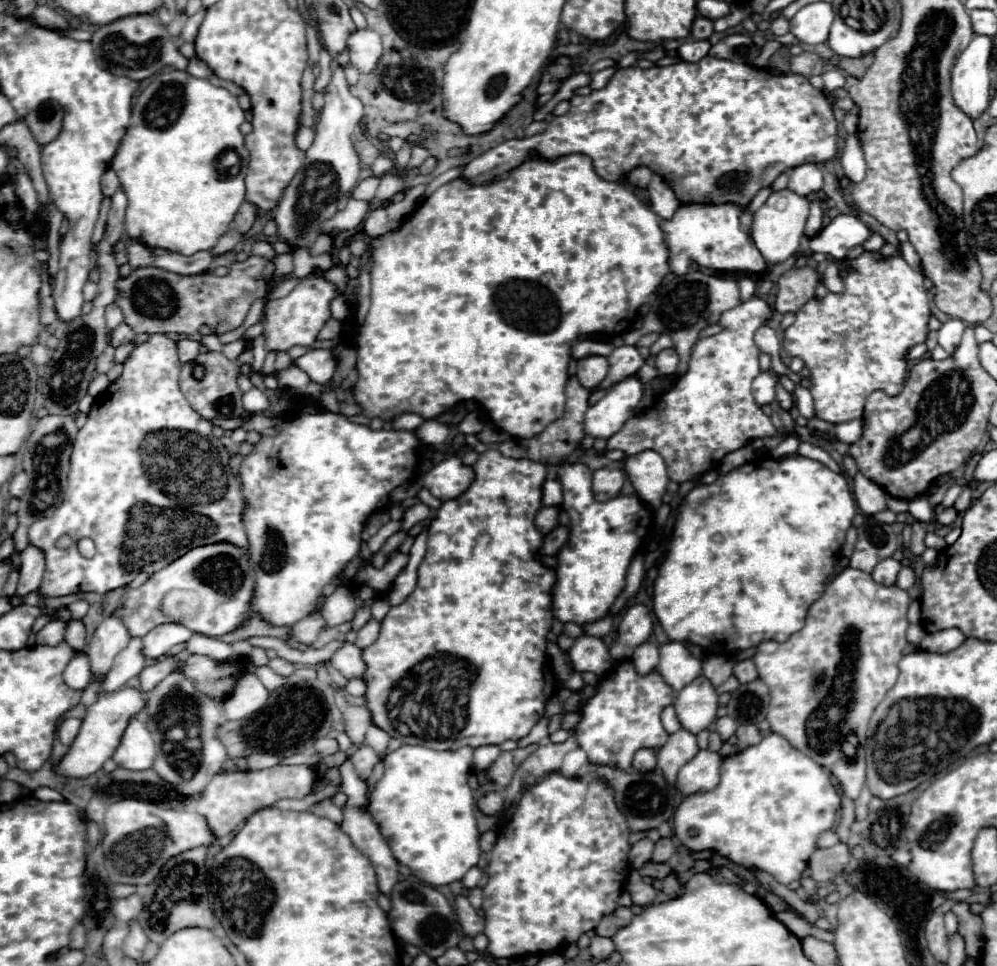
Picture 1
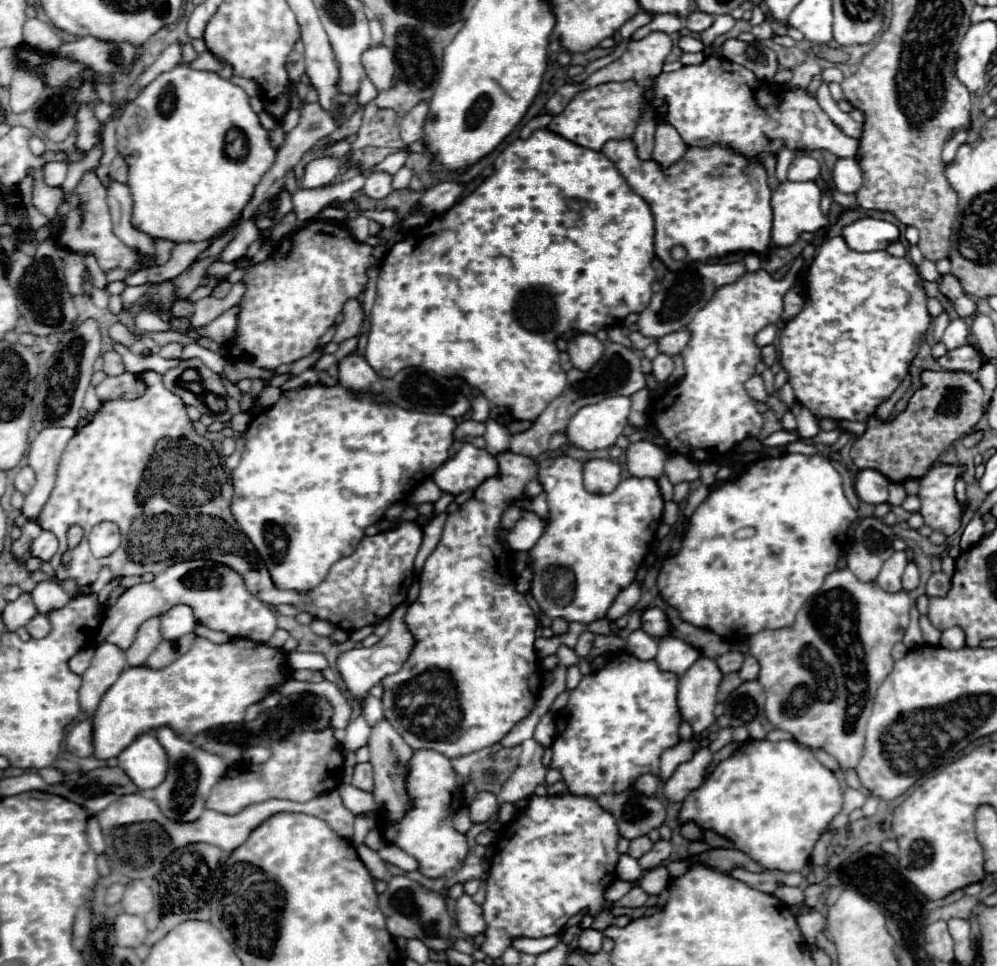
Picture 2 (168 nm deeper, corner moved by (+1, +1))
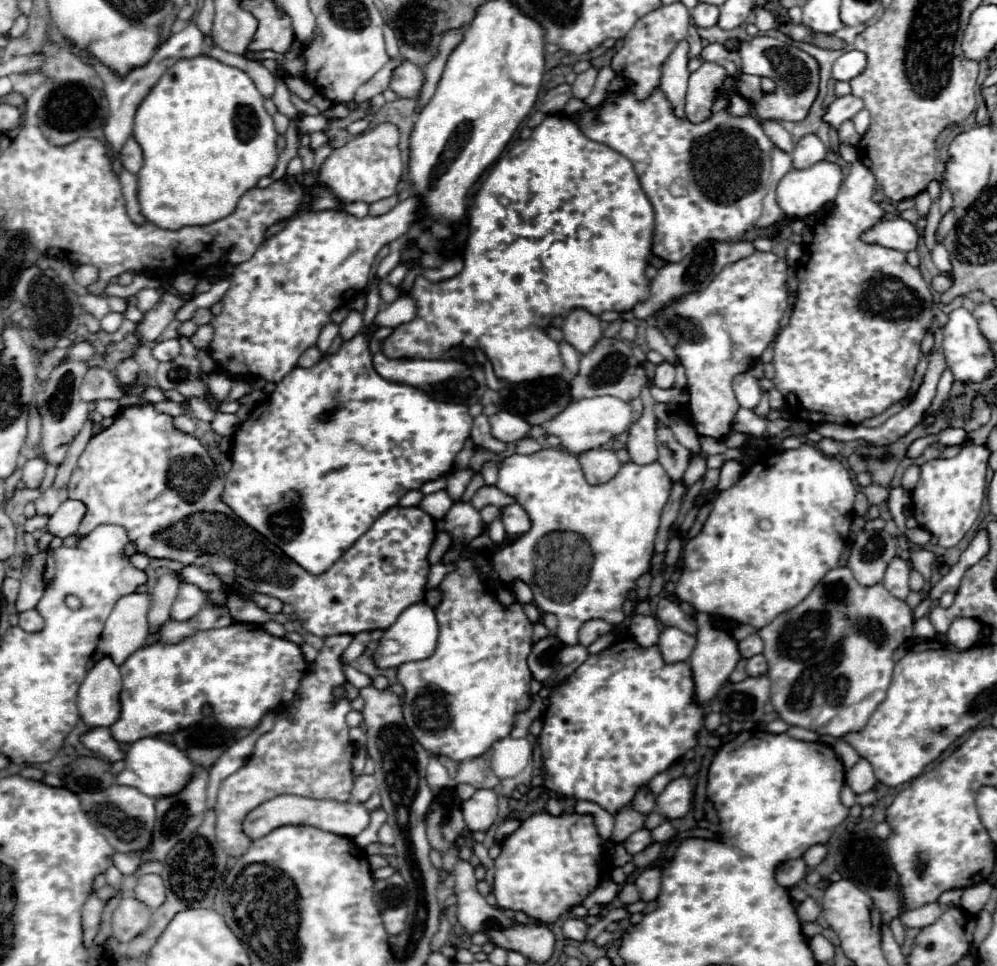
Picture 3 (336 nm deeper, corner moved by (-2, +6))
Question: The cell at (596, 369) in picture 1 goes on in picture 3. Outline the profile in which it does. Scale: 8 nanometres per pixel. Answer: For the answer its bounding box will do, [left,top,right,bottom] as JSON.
[561,310,603,354]

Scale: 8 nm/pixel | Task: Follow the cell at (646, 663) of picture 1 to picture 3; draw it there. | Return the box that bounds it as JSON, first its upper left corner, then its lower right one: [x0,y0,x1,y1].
[629,616,659,648]

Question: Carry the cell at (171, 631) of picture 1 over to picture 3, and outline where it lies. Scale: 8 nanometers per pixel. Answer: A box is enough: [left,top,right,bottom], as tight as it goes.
[171,584,207,622]

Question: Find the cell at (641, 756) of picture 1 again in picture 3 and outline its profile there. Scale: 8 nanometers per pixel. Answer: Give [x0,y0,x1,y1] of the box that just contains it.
[631,786,655,814]

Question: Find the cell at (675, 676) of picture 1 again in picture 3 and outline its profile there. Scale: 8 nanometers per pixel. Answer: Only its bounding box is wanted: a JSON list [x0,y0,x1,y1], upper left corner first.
[659,628,697,664]

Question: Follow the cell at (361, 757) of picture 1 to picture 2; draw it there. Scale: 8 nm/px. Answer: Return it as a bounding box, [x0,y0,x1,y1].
[352,763,372,791]

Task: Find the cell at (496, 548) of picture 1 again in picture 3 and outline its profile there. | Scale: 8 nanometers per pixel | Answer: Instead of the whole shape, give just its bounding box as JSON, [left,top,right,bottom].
[397,544,533,762]

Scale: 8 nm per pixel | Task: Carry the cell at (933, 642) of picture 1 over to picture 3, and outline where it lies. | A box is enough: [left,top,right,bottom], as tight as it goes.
[947,618,981,650]

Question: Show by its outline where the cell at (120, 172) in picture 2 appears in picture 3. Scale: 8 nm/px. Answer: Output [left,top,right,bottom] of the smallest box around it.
[121,138,143,174]

